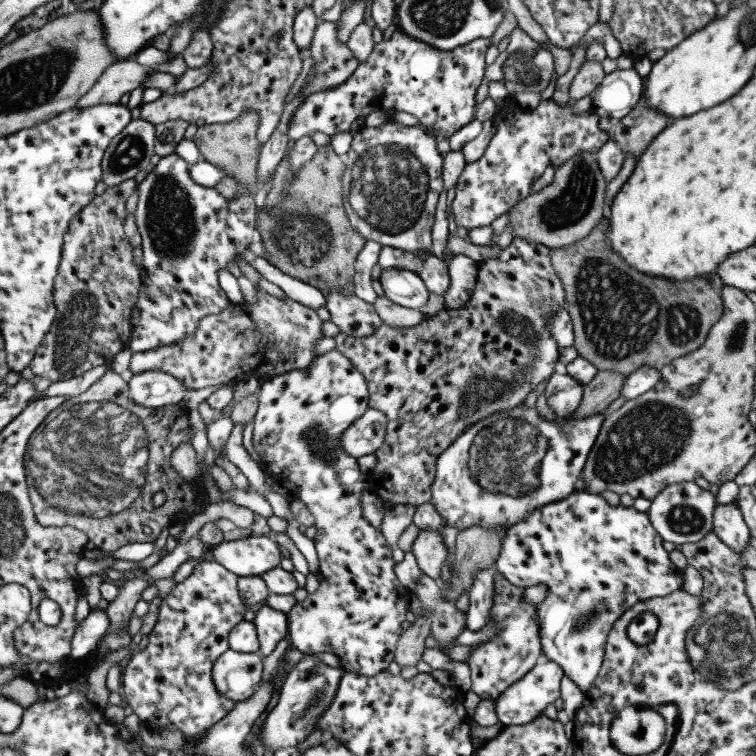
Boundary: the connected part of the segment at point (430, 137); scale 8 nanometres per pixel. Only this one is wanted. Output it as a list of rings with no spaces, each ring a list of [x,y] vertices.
[[[384,122],[379,127],[360,125],[353,127],[352,146],[344,157],[344,209],[352,227],[366,240],[374,240],[382,246],[392,246],[412,254],[426,252],[432,247],[432,225],[438,196],[443,190],[443,160],[438,150],[438,137],[422,125],[406,126],[396,122]]]

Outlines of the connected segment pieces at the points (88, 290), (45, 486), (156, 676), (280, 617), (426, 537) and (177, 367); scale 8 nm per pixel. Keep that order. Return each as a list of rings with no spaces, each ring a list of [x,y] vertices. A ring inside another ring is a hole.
[[[128,179],[116,186],[106,187],[103,194],[95,195],[89,205],[74,215],[64,235],[58,274],[54,279],[52,301],[57,309],[56,319],[29,365],[35,376],[48,379],[52,383],[67,381],[94,367],[109,366],[115,354],[128,349],[132,331],[132,310],[137,307],[136,300],[142,278],[140,270],[132,260],[132,246],[128,244],[122,224],[127,215],[126,200],[136,190],[137,184],[137,179]]]
[[[109,368],[85,392],[70,397],[50,412],[30,440],[25,454],[26,487],[36,521],[44,527],[74,527],[81,530],[88,536],[89,542],[108,553],[127,544],[154,543],[162,529],[170,528],[174,521],[182,520],[186,524],[196,512],[211,503],[203,477],[184,480],[170,464],[172,451],[180,444],[191,442],[188,415],[187,408],[180,404],[156,409],[136,404],[129,398],[126,380]],[[156,492],[166,494],[167,501],[160,507],[152,503]]]
[[[208,557],[194,567],[192,574],[184,582],[177,584],[161,599],[158,620],[147,636],[146,648],[133,654],[122,676],[126,702],[134,714],[143,720],[148,730],[181,730],[184,744],[190,743],[192,739],[196,741],[198,737],[202,737],[204,731],[220,722],[235,707],[234,700],[222,696],[222,692],[218,692],[214,686],[212,667],[217,658],[229,649],[230,630],[244,620],[244,613],[249,608],[240,598],[237,578],[226,567]]]
[[[259,605],[255,608],[253,620],[260,643],[257,655],[265,659],[276,647],[280,640],[288,639],[287,613],[274,610],[268,605]]]
[[[420,530],[411,551],[424,577],[438,581],[449,553],[444,538],[436,530]]]
[[[257,286],[256,294],[257,304],[248,306],[245,300],[243,300],[243,304],[231,302],[231,306],[228,306],[221,314],[209,315],[202,319],[196,333],[188,336],[179,344],[132,353],[129,370],[133,375],[161,371],[176,378],[184,388],[198,390],[220,383],[239,383],[252,376],[263,381],[286,372],[307,370],[316,356],[315,342],[324,336],[321,332],[323,322],[317,316],[316,311],[288,298],[285,300],[273,298],[264,289]]]

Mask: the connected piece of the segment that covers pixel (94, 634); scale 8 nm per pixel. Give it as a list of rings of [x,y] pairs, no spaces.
[[[96,608],[91,610],[84,622],[75,628],[74,636],[70,640],[70,661],[82,663],[88,654],[96,648],[98,641],[104,636],[110,626],[110,620],[105,611]]]

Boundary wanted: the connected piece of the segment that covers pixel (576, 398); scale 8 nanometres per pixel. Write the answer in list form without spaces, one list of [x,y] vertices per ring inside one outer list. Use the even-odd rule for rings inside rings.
[[[554,372],[545,388],[547,404],[556,414],[556,418],[572,415],[580,406],[585,385],[568,373]]]

